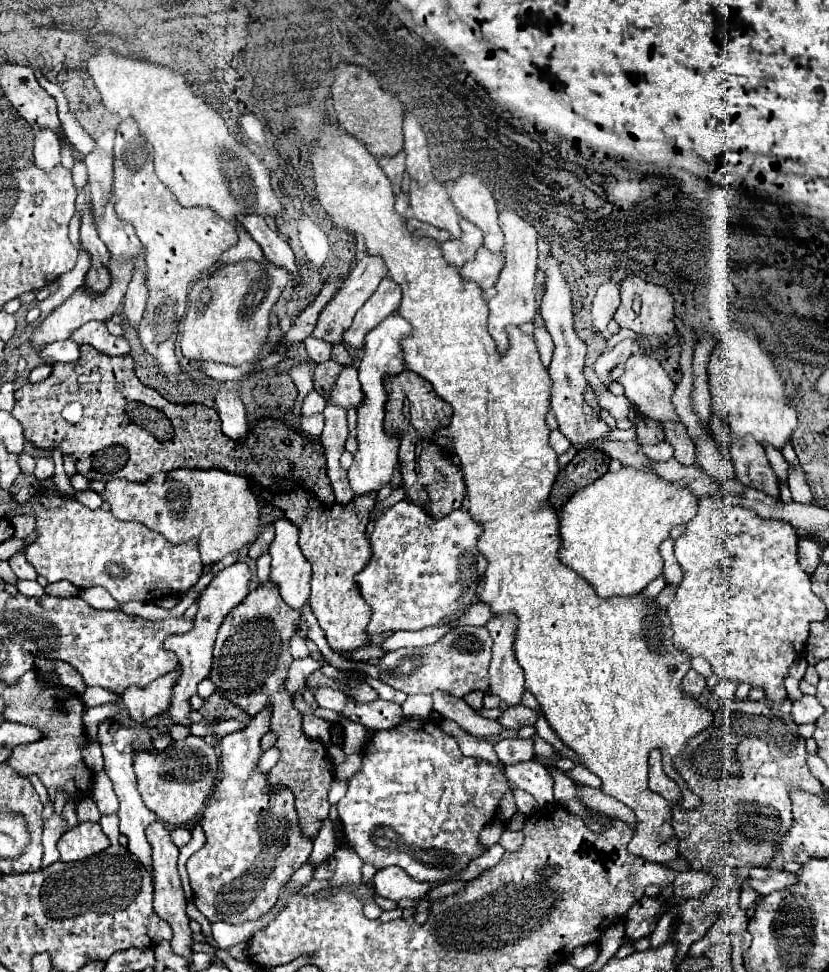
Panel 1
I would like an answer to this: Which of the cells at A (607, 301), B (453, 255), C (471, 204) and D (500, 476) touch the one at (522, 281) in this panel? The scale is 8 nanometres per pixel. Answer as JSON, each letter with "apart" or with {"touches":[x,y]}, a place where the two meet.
{"A":"apart","B":"apart","C":{"touches":[501,230]},"D":{"touches":[492,336]}}

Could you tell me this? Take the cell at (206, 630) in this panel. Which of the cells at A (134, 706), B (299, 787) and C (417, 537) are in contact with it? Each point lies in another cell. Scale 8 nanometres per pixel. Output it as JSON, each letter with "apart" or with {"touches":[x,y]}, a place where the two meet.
{"A":{"touches":[173,687]},"B":{"touches":[218,630]},"C":"apart"}

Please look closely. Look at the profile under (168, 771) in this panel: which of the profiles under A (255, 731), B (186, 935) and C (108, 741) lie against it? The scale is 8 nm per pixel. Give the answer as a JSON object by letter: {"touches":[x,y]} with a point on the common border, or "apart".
{"A":{"touches":[215,785]},"B":{"touches":[164,823]},"C":{"touches":[137,782]}}

